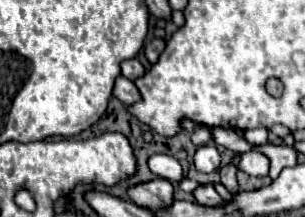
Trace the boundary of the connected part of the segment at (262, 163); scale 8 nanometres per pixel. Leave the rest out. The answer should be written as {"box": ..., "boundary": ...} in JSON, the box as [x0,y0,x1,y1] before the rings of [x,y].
{"box":[239,152,269,176],"boundary":[[[245,152],[239,160],[239,168],[251,176],[267,176],[269,160],[261,152]]]}

